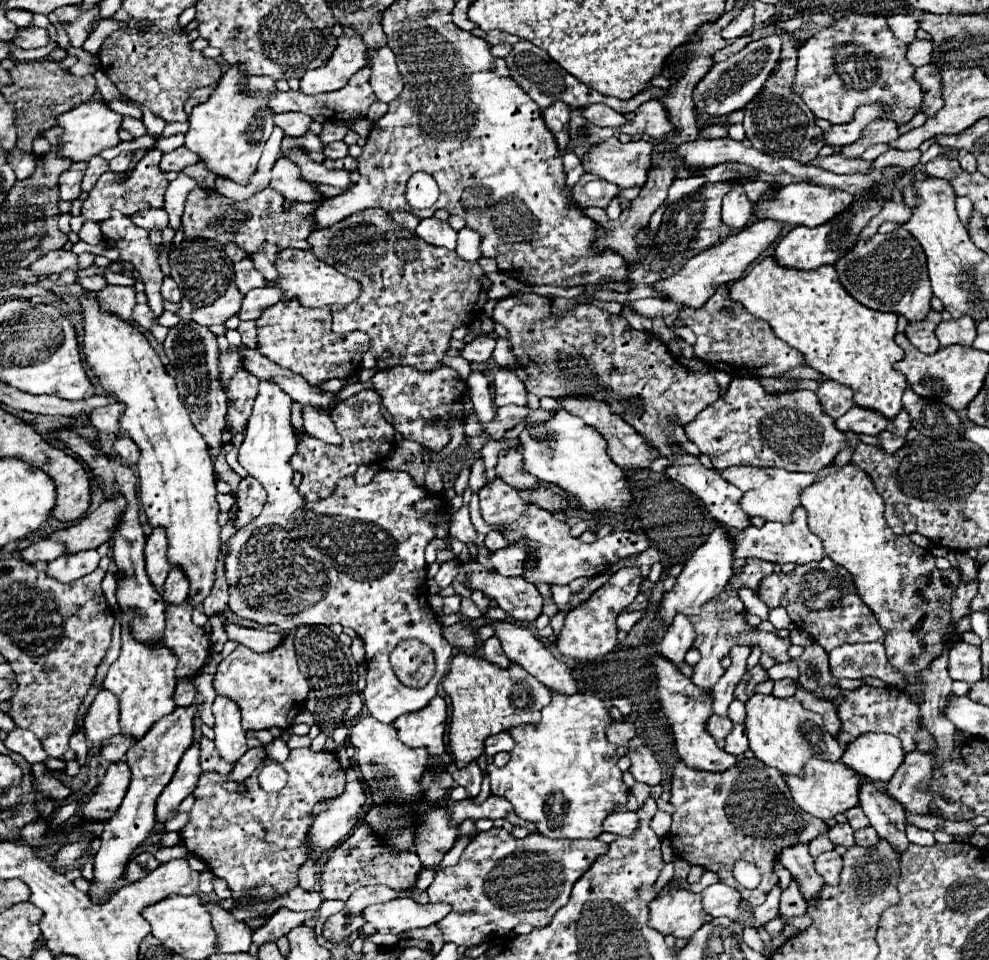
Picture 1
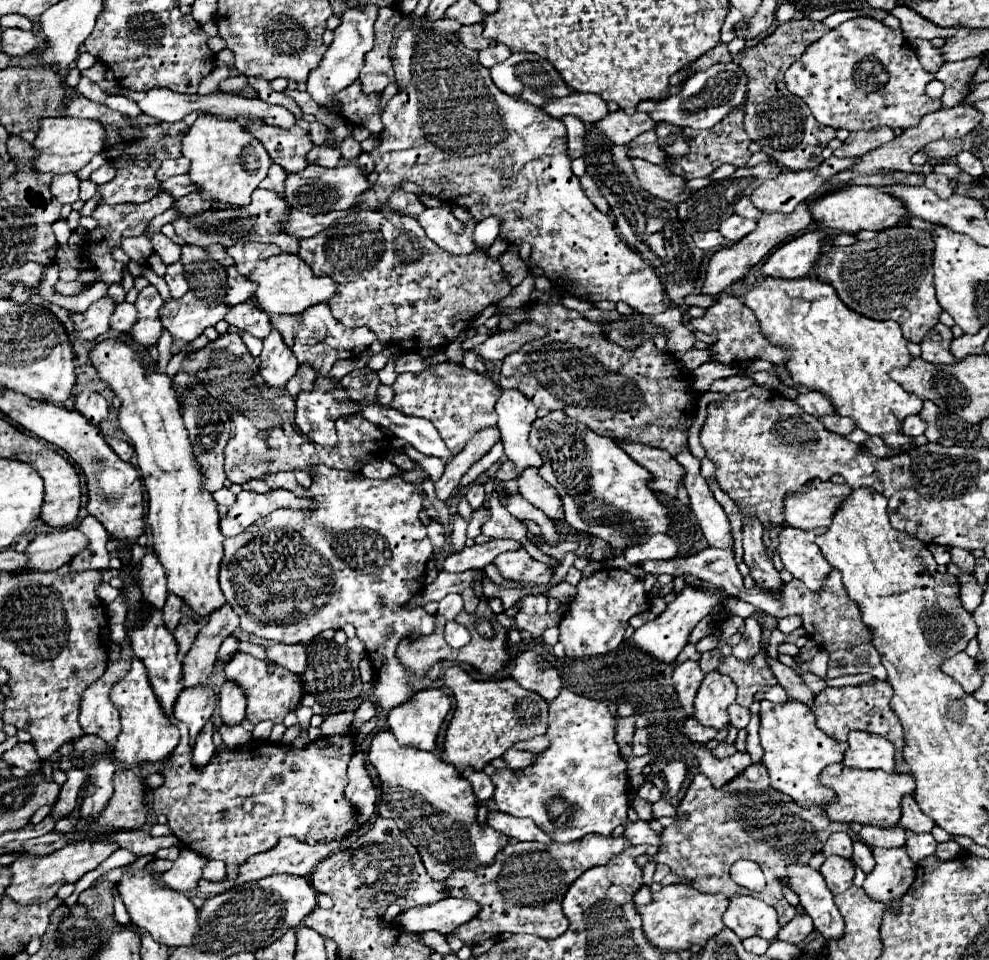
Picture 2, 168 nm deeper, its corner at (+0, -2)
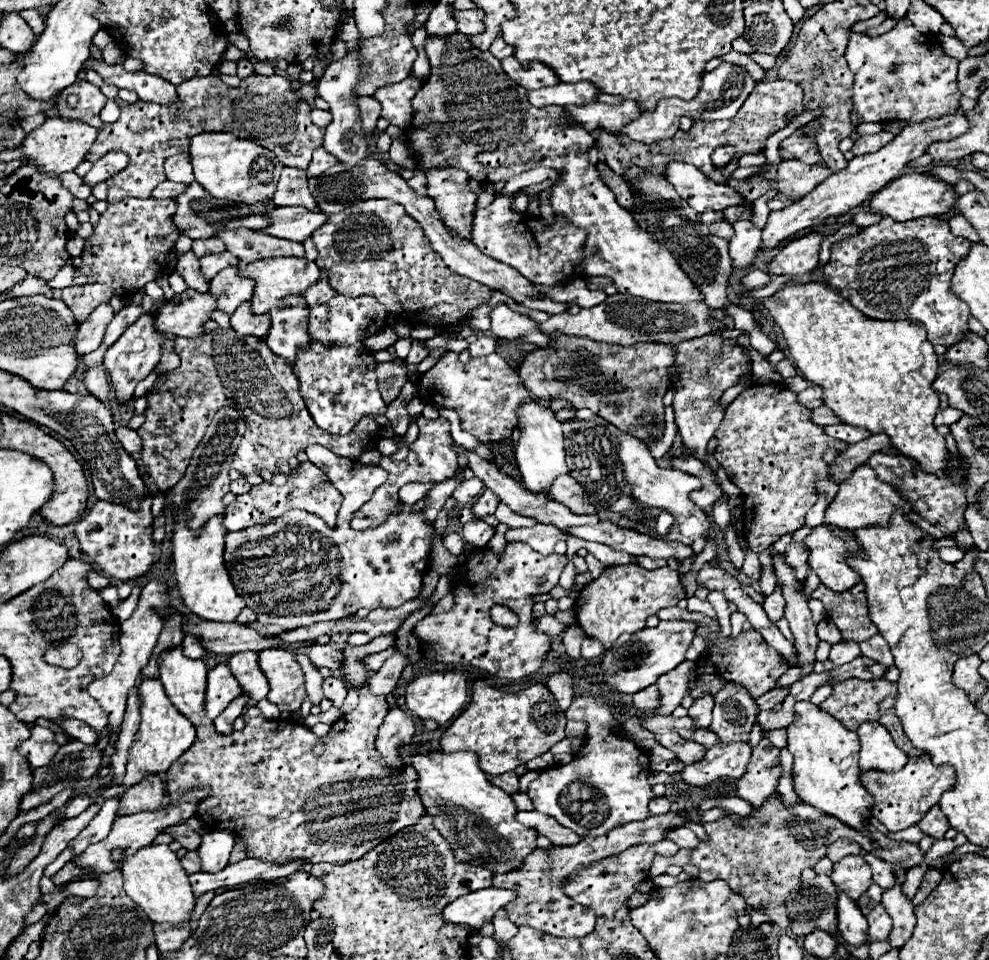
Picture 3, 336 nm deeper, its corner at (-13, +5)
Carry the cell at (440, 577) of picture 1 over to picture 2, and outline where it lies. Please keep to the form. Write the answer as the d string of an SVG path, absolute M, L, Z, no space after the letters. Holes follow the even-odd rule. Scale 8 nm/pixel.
M497 538L497 540L489 540L487 544L481 546L471 546L471 548L463 548L457 554L451 554L445 558L443 562L443 570L445 572L467 572L467 570L481 570L485 568L489 562L495 560L495 556L499 556L501 552L507 550L519 550L523 548L521 542L517 540L509 540L509 538Z

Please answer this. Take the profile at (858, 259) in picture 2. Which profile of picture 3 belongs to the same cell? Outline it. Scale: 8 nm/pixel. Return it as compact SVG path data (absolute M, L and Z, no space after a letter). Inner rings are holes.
M884 217L878 225L862 229L856 237L838 241L832 245L830 261L824 265L824 281L838 289L844 299L848 299L856 309L872 319L912 319L920 321L928 331L928 341L932 345L952 345L968 331L970 309L954 297L950 291L950 277L954 273L956 261L968 251L968 239L952 235L948 221L942 217L920 217L904 223L896 223Z

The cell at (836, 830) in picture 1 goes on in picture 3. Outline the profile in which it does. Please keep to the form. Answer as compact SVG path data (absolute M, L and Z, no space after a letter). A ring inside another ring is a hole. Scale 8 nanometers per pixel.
M838 839L838 841L834 841L834 843L828 847L826 857L836 863L836 861L840 861L840 859L846 857L846 855L858 855L860 851L862 851L862 847L860 847L858 843L852 843L852 841L848 841L848 839Z

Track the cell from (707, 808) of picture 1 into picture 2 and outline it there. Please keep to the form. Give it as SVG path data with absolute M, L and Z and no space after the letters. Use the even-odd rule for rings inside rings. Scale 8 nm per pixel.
M753 764L723 788L713 788L707 776L697 774L677 812L685 814L687 818L677 818L673 828L663 830L665 844L659 848L657 856L642 855L636 858L639 868L643 869L647 862L665 864L671 868L671 872L691 882L699 892L725 894L731 898L745 892L731 880L731 864L739 858L753 860L767 876L767 888L765 892L757 892L757 898L771 904L777 912L789 914L789 920L795 916L795 908L783 898L783 888L789 886L787 866L797 862L807 864L813 854L821 852L823 844L833 832L845 832L853 840L861 840L859 834L849 828L849 824L829 820L823 806L803 808L793 804L789 796L771 788L767 768L763 768L763 764Z

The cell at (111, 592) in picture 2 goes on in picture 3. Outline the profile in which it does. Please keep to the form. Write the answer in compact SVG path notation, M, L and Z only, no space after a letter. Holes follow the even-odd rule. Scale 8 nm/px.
M92 571L92 573L88 575L88 583L92 585L92 589L98 589L98 591L112 585L112 581L110 581L108 577L104 577L100 571Z

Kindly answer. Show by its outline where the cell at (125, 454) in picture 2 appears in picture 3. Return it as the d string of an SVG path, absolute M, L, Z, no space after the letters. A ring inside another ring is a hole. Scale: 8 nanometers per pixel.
M118 427L116 429L116 437L120 439L120 443L124 445L124 449L130 453L130 455L138 455L142 451L142 439L136 431L128 429L128 427Z

